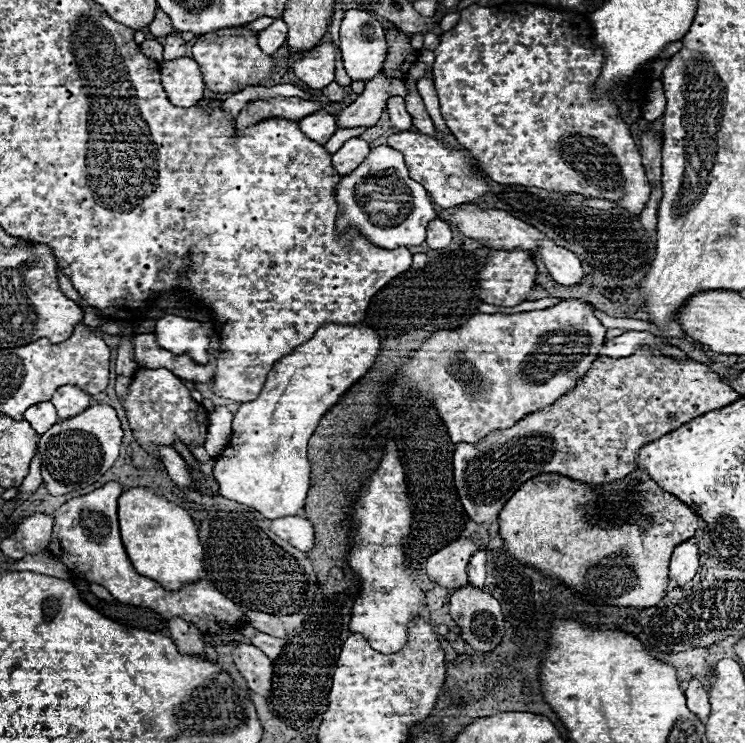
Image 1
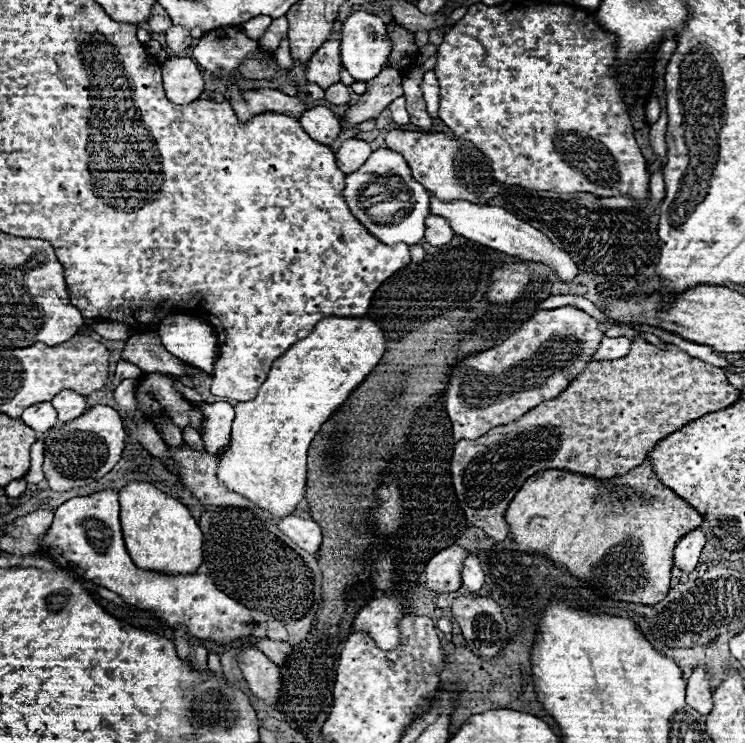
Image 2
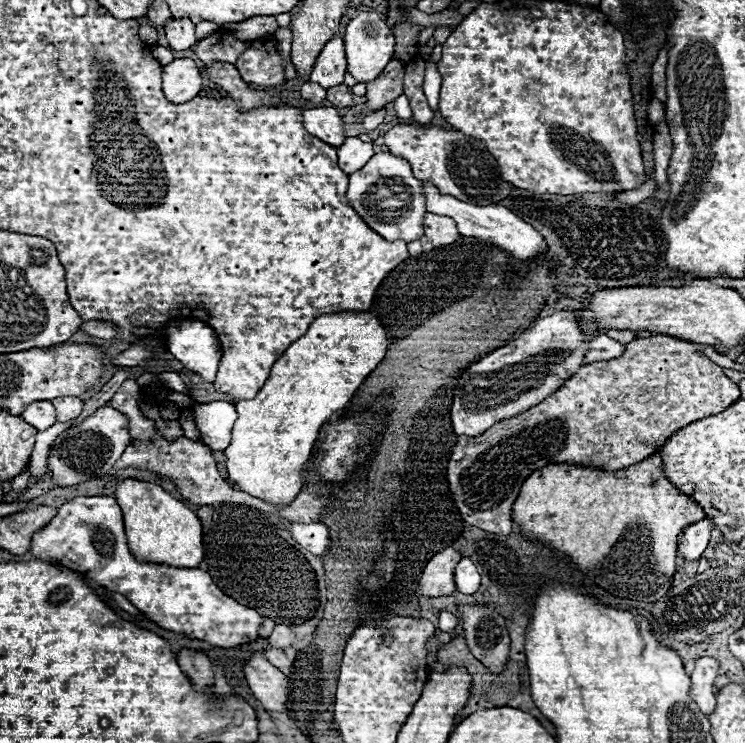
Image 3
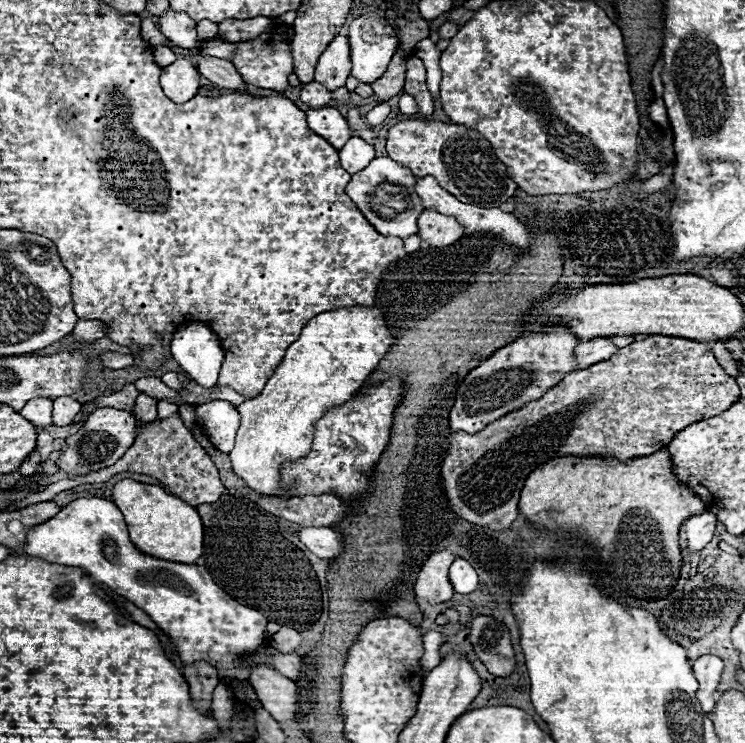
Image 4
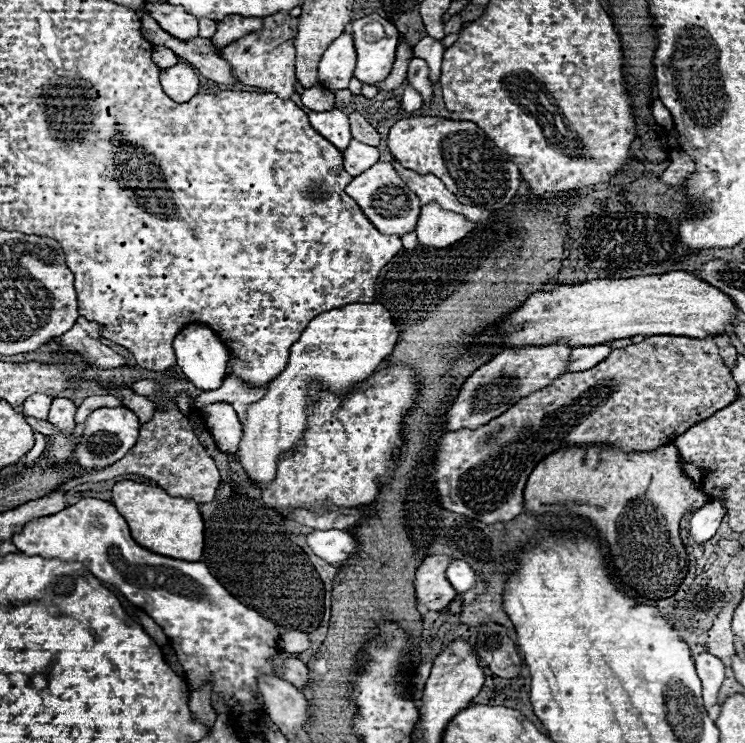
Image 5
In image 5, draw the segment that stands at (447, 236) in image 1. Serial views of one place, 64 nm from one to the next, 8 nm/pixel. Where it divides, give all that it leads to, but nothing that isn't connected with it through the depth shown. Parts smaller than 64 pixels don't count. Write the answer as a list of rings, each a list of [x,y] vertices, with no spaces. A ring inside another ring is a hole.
[[[424,204],[420,210],[416,234],[418,242],[434,248],[446,248],[462,240],[472,230],[472,222],[456,212],[442,210],[438,204]]]

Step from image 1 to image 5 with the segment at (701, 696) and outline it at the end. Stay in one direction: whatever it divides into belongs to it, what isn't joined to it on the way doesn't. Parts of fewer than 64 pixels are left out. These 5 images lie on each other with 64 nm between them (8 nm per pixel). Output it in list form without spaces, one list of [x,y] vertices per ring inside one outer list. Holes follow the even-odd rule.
[[[704,652],[700,656],[696,656],[696,670],[698,676],[702,680],[702,700],[704,700],[704,708],[710,710],[716,704],[718,698],[718,688],[724,680],[724,664],[720,658]]]

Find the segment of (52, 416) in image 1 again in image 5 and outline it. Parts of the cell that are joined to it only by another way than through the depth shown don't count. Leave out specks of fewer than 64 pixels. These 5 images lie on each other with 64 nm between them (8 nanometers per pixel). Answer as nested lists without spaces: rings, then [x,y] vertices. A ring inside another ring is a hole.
[[[34,394],[34,396],[30,396],[30,400],[26,400],[22,404],[22,410],[24,410],[26,416],[38,418],[38,420],[46,420],[48,412],[50,412],[50,404],[52,404],[52,396]]]

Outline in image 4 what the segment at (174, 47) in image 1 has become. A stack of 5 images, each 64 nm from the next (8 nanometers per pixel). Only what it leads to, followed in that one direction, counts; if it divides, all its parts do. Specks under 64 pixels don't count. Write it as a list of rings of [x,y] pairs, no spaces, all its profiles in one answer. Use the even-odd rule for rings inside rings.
[[[168,12],[158,18],[162,34],[178,48],[194,48],[198,44],[196,38],[196,22],[186,12]]]

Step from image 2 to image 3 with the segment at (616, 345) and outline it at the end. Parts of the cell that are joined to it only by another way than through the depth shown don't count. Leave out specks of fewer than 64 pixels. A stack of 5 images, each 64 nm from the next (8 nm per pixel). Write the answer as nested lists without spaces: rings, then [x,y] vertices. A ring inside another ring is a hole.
[[[598,336],[596,340],[590,342],[590,352],[586,354],[586,362],[600,362],[600,360],[612,360],[622,356],[624,352],[624,344],[620,344],[618,340],[612,340],[608,336]]]

